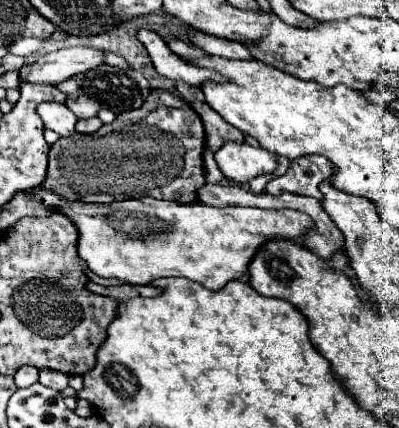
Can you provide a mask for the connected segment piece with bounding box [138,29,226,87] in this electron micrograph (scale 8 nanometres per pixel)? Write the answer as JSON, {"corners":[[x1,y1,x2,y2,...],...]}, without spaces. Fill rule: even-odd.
{"corners":[[140,29,138,31,138,39,146,47,156,71,160,75,168,77,168,79,192,83,194,87,200,87,202,83,208,83,208,81,214,81,214,83,226,81,220,73,196,67,190,61,186,61,186,59,178,57,176,53,172,53,170,47,166,45,166,41,158,33,154,33,150,29]]}

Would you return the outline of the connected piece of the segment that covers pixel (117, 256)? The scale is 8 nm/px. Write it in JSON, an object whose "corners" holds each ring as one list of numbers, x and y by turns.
{"corners":[[36,191,36,201,54,205,60,213,70,217,78,227,78,253,86,261,88,269,100,277,118,277,130,285,148,285,160,277,186,277,204,285,206,289,222,289,228,281,240,279,248,273,248,263,252,255,256,255,256,247,268,243,268,239,288,239,302,243,304,231,312,227,312,219,306,213,292,209,258,209,258,207,210,207,200,201,180,205,172,201,158,201,152,197,142,197,136,201,120,201,120,203,68,203,62,201,52,191]]}

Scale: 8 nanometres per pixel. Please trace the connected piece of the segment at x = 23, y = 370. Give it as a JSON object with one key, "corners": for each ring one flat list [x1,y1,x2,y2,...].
{"corners":[[20,367,14,375,18,387,30,387,32,383,38,381,38,369,36,367]]}

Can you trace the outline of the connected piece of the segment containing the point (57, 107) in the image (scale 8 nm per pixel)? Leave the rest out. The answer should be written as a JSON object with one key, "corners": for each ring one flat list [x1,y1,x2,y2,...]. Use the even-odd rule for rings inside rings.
{"corners":[[40,103,38,105,38,115,44,121,46,129,56,131,60,137,68,137,72,135,76,129,76,115,72,111,68,111,66,105,62,103]]}

